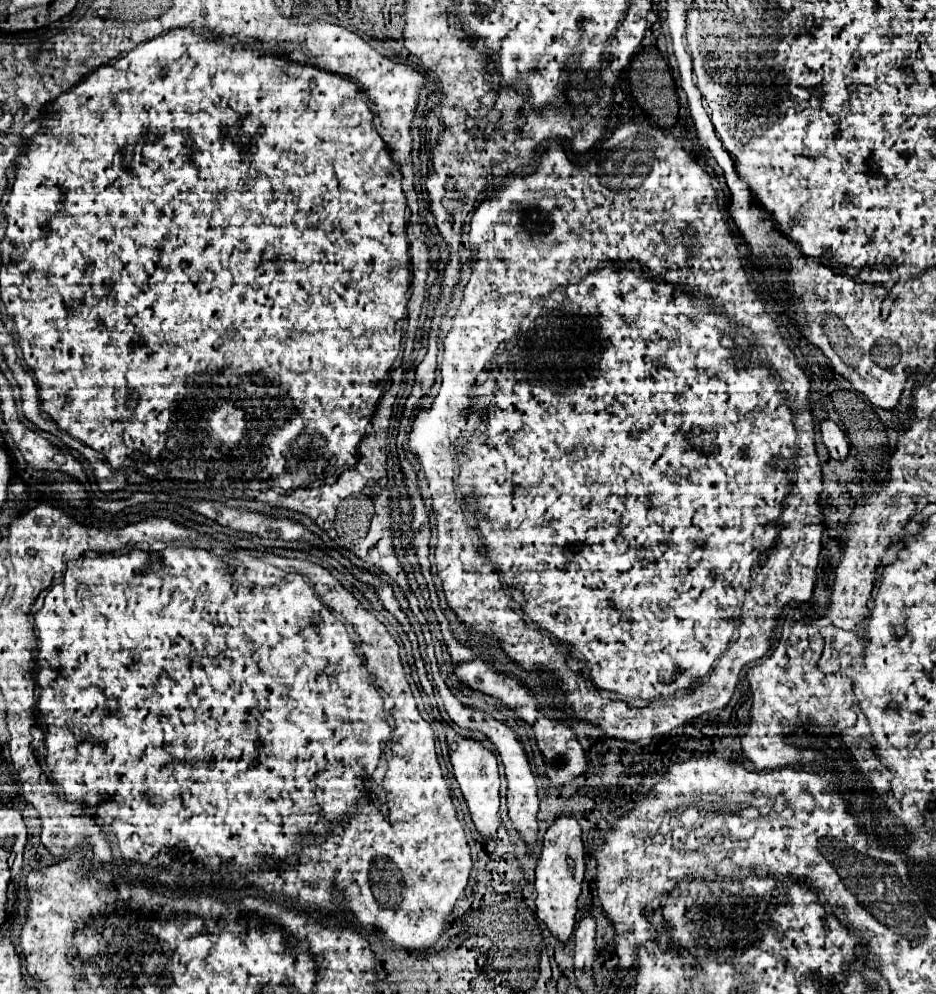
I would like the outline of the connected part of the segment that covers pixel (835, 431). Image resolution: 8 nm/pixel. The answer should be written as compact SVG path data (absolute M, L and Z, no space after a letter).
M823 419L821 421L821 435L823 435L823 443L829 449L829 455L833 459L845 459L849 453L849 441L845 437L845 433L837 427L837 423L833 423L831 419Z

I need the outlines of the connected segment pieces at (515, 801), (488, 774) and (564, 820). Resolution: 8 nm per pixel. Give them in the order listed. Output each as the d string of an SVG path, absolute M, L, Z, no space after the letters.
M433 671L433 679L435 679L435 685L441 693L441 699L443 699L443 707L449 715L451 721L455 721L457 725L463 725L463 727L469 727L469 729L477 729L481 733L485 733L493 743L495 743L495 749L499 751L499 757L501 757L501 763L503 763L503 769L505 769L505 777L507 777L507 805L509 805L509 817L513 821L513 827L519 831L519 835L523 837L523 841L527 845L533 845L535 839L537 839L537 819L535 819L535 813L539 809L539 799L537 799L537 785L535 785L535 777L533 777L533 771L531 771L531 765L529 765L529 759L527 759L527 753L523 749L523 743L521 739L517 737L517 733L503 721L499 719L493 719L489 713L485 711L477 711L473 707L467 707L463 703L459 703L459 699L453 695L453 691L445 685L445 681L441 679L441 673L439 671Z
M453 729L447 731L447 745L449 745L449 759L453 765L455 779L463 791L463 797L469 805L471 819L483 837L493 837L499 827L499 773L497 773L497 759L495 755L477 739L465 739L457 735Z
M569 813L559 815L543 837L543 849L541 849L537 871L535 871L537 915L559 941L567 941L573 933L583 871L585 871L585 851L583 851L581 825Z

